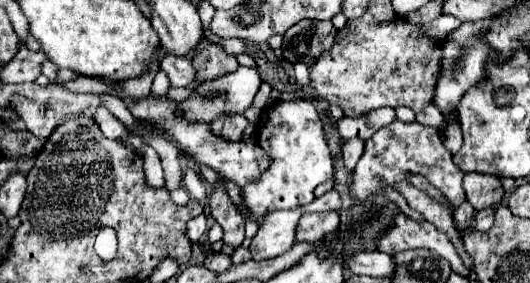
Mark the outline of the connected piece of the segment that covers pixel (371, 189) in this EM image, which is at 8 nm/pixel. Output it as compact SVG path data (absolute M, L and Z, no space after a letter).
M394 121L382 129L378 129L364 147L364 155L360 157L356 171L352 175L350 197L352 205L364 205L376 195L384 193L384 183L388 187L396 187L396 183L408 181L410 175L422 175L430 185L434 185L450 203L466 201L462 179L464 175L456 169L450 151L442 145L440 133L436 127L424 127L420 123L402 123Z

